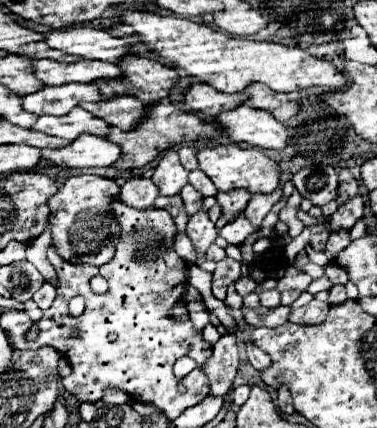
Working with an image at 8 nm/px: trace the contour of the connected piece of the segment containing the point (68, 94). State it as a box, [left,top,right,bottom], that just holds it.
[20,84,102,114]

